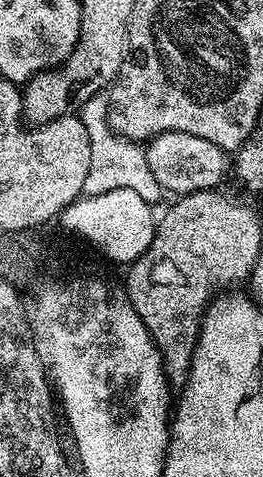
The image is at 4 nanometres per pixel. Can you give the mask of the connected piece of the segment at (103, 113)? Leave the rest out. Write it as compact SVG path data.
M105 94L91 97L79 110L78 116L87 129L91 139L89 174L83 184L85 196L90 194L105 194L106 191L131 189L142 196L148 204L156 205L164 195L150 165L146 162L143 146L128 138L121 137L111 129L108 123L108 99Z

